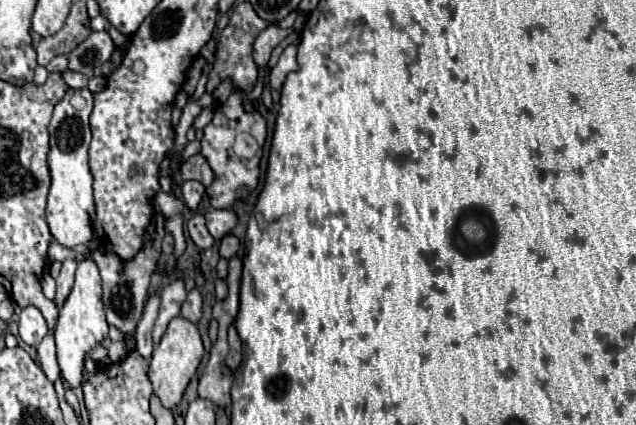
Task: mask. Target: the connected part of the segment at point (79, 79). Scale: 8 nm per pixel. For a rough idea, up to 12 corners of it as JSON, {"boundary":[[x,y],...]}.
{"boundary":[[63,72],[73,90],[87,88],[87,78],[81,72]]}

